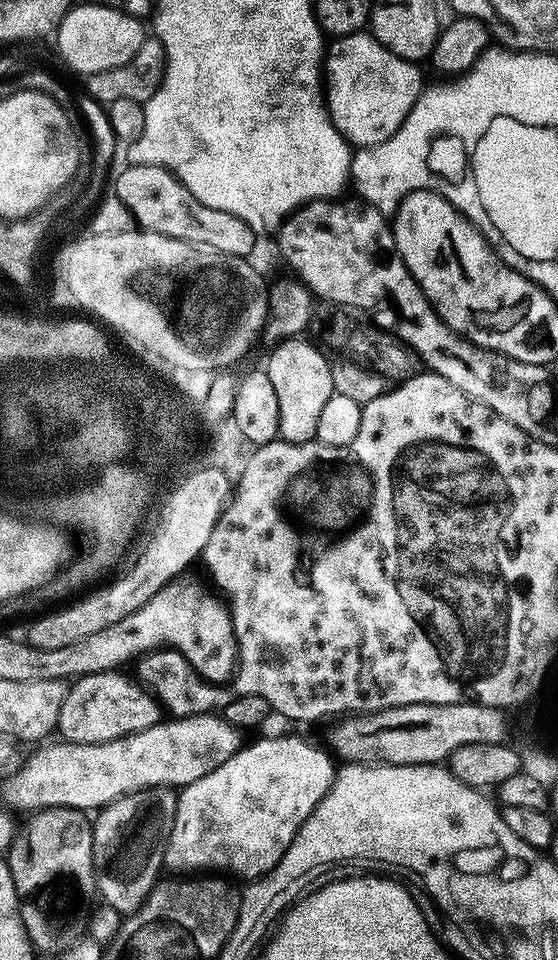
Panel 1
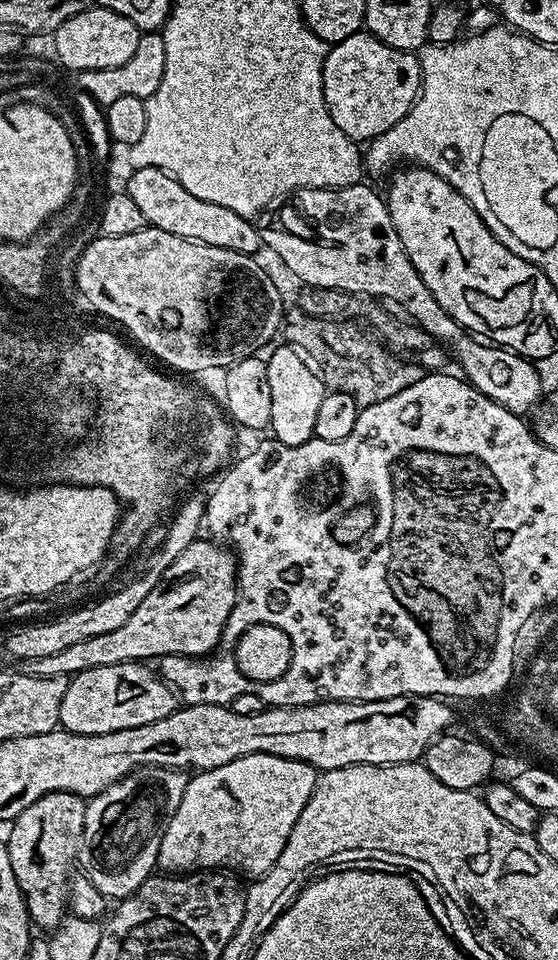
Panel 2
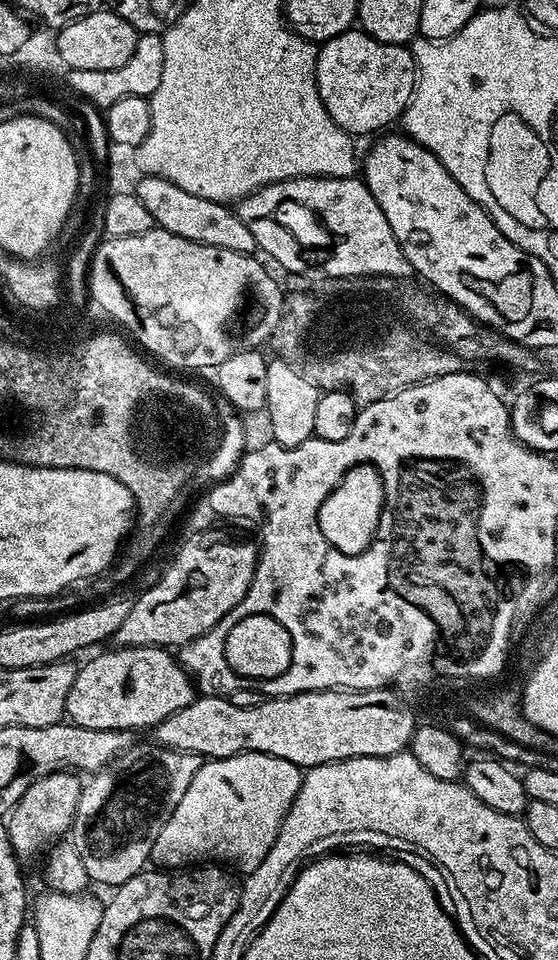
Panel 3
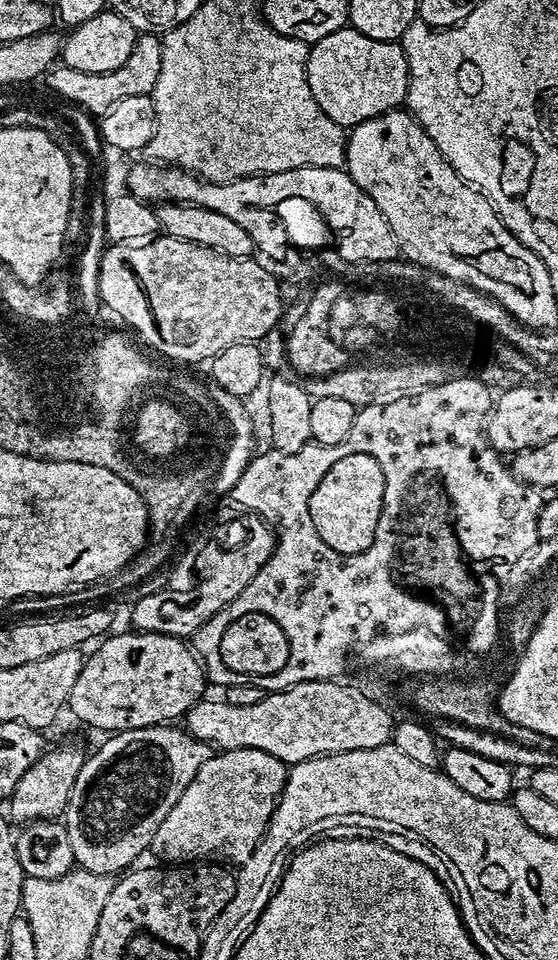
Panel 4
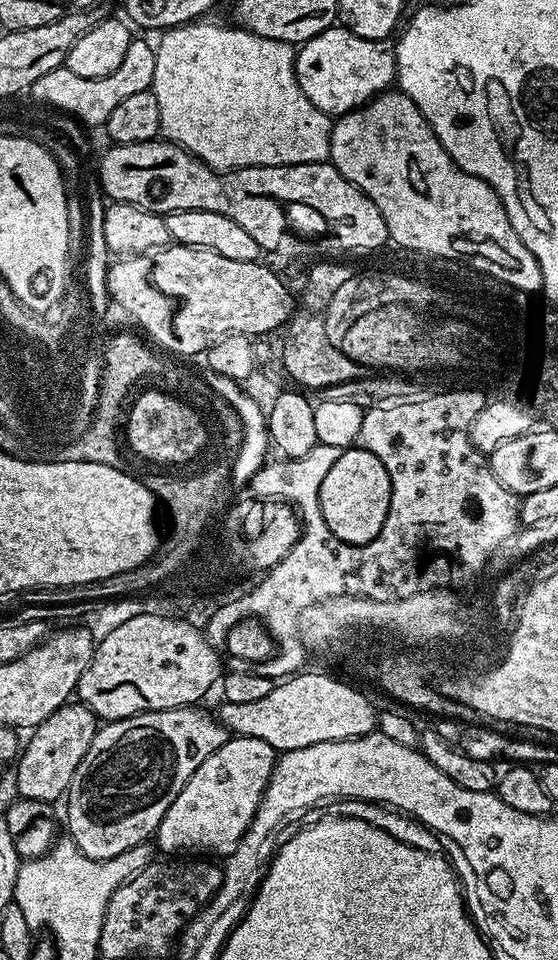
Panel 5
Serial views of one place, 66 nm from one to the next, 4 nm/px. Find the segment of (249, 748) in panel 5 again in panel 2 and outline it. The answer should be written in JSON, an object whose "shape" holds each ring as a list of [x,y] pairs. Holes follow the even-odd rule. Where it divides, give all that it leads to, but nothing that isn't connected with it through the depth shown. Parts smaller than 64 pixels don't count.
{"shape":[[[251,752],[249,756],[240,756],[236,760],[226,762],[217,768],[197,771],[193,776],[196,777],[193,780],[191,777],[184,785],[184,793],[180,803],[175,805],[173,811],[176,813],[169,818],[168,825],[166,825],[166,820],[160,832],[160,849],[156,855],[156,862],[168,874],[187,874],[193,870],[232,870],[228,868],[237,868],[238,871],[245,872],[245,877],[261,877],[264,872],[270,870],[275,862],[278,861],[278,856],[282,852],[283,846],[285,846],[293,829],[296,828],[296,822],[302,814],[302,810],[308,805],[308,800],[315,792],[318,783],[318,772],[312,765],[304,763],[303,760],[291,760],[288,756],[278,756],[274,752]]]}

